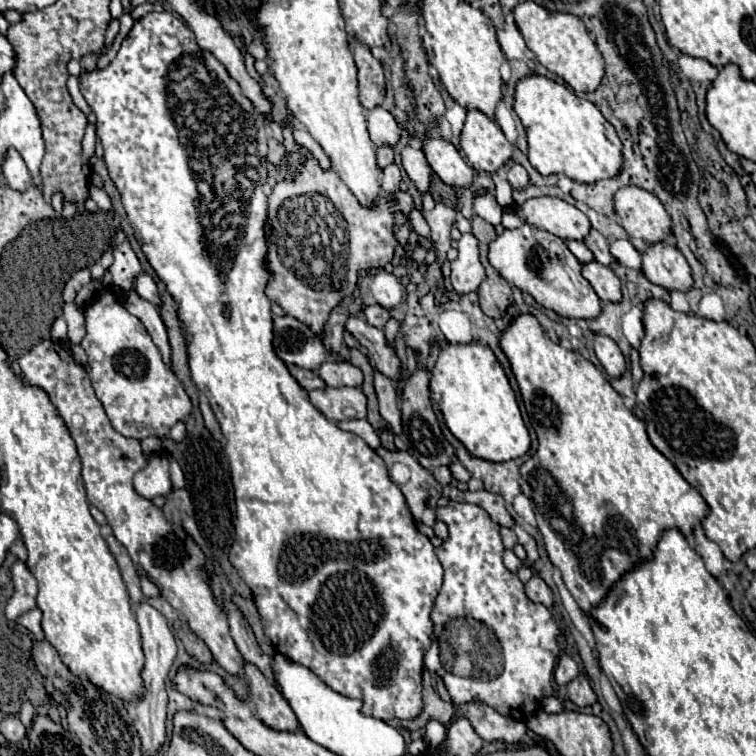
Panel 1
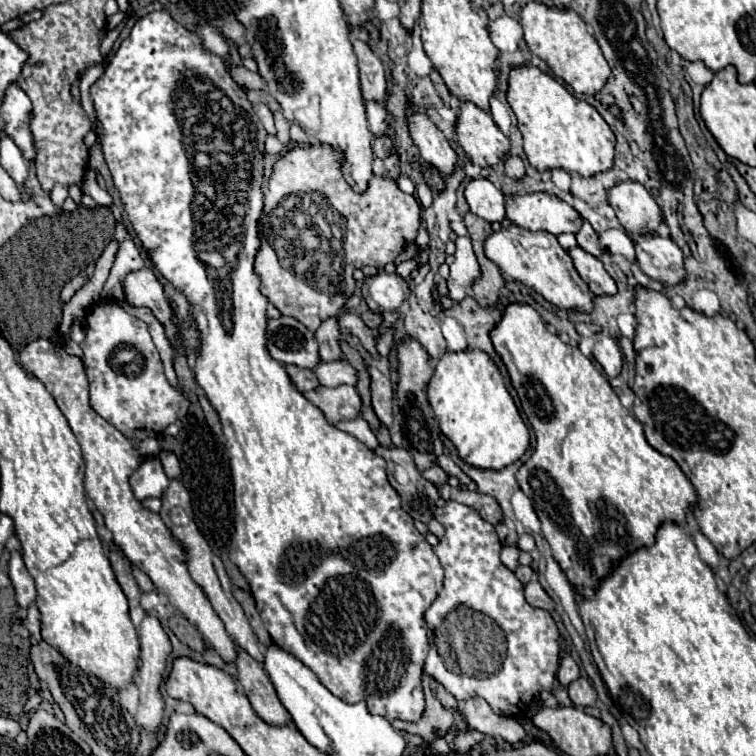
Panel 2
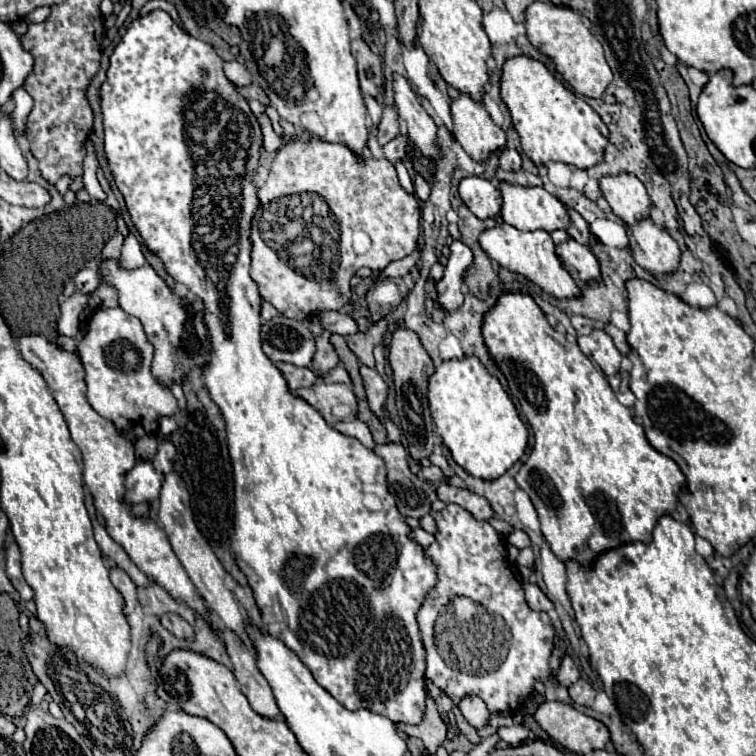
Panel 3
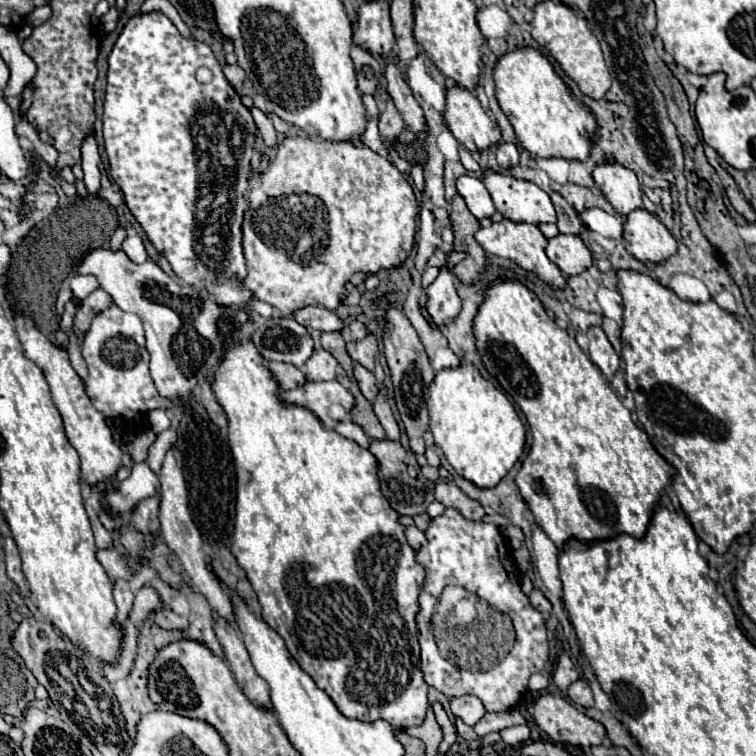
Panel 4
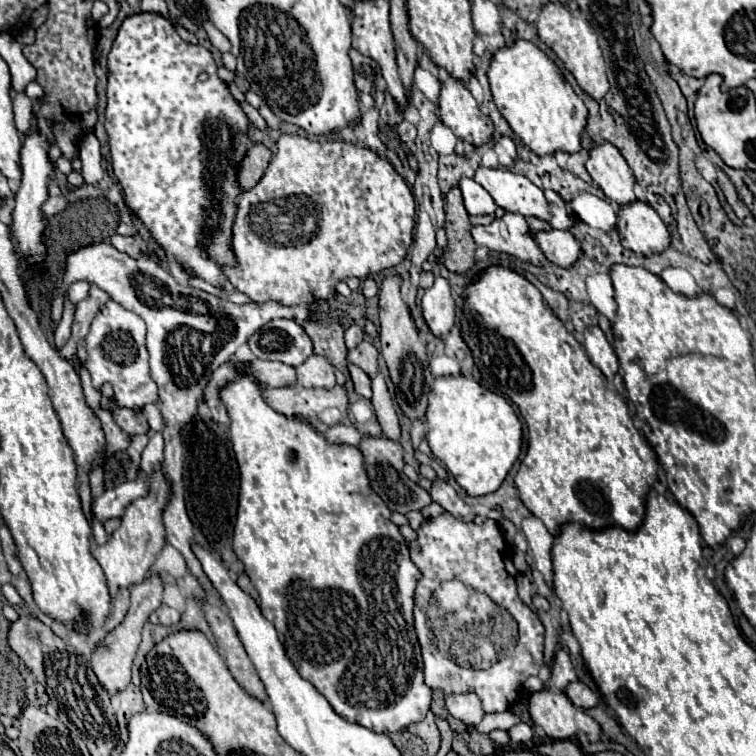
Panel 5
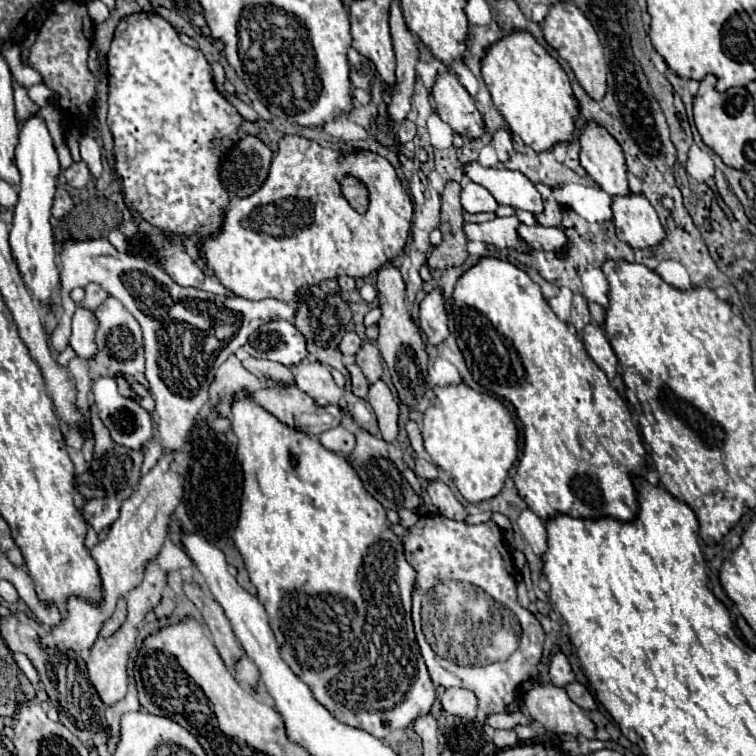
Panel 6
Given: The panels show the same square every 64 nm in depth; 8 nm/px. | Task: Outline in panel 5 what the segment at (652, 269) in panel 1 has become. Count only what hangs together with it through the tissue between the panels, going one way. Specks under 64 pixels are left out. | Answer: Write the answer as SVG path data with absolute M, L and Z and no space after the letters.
M634 202L618 210L618 236L626 250L642 256L662 254L670 246L670 232L652 206Z

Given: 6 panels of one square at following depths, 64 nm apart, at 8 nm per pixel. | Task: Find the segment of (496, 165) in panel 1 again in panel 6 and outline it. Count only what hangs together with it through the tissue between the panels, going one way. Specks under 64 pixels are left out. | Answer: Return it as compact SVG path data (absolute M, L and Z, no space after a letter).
M438 74L432 88L432 98L436 102L436 114L450 124L456 134L466 138L480 138L484 134L482 114L478 112L474 98L454 74Z

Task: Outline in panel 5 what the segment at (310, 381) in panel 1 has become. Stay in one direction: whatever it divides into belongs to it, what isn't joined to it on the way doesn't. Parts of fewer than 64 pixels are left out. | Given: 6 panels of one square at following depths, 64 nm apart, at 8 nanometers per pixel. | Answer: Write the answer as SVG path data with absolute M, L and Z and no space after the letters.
M252 358L250 366L256 372L256 376L260 378L260 382L266 382L268 386L288 388L288 386L294 386L298 382L296 368L292 368L292 366L284 364L284 362L272 362L272 360Z

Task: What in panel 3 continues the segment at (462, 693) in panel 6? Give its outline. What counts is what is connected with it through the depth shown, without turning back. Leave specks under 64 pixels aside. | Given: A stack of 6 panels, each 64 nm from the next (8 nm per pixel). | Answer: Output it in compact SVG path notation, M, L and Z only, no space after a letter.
M466 696L460 700L460 710L464 714L464 718L474 726L474 728L484 728L490 722L490 712L486 708L486 704L482 702L482 698L478 696Z

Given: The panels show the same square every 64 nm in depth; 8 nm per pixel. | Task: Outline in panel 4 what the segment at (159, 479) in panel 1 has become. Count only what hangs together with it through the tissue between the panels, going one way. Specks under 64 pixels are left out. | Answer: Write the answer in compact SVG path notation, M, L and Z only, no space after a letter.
M146 462L134 464L130 476L102 502L104 508L110 508L110 512L128 512L132 506L136 506L140 500L156 496L158 492L158 476L150 470Z

